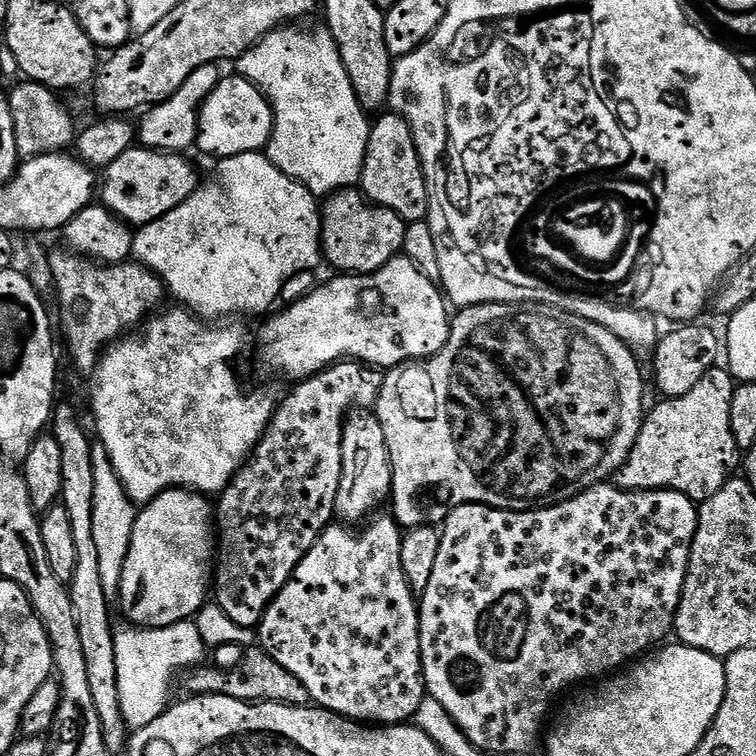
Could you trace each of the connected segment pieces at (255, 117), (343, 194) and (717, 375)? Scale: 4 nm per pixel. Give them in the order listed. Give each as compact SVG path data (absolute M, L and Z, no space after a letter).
M225 75L218 86L214 86L196 118L195 147L215 158L264 152L268 139L272 137L272 108L268 105L268 99L245 76L231 75Z
M355 187L341 188L323 201L320 213L320 250L340 274L376 272L403 249L406 222L394 210L369 204Z
M717 366L708 371L685 396L661 399L656 409L645 415L634 446L629 450L623 464L615 469L614 483L628 492L649 490L671 490L689 496L693 502L703 502L717 494L736 471L736 459L741 459L741 449L736 447L734 434L730 430L730 402L734 398L737 381L732 379L727 367Z

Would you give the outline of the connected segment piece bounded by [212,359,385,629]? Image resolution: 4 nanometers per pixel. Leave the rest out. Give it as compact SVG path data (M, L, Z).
M345 359L339 364L331 364L323 372L315 372L306 380L299 381L300 392L292 392L288 397L281 399L276 405L276 412L272 416L263 436L260 437L256 447L252 449L243 466L236 472L236 477L219 493L214 504L214 528L218 533L217 558L214 562L212 596L214 602L222 612L242 628L257 627L269 602L281 592L282 586L292 577L294 570L300 564L305 554L318 542L318 538L324 533L324 529L333 523L336 516L336 495L342 478L342 434L344 433L344 417L353 410L368 410L375 405L376 399L384 385L385 373L379 368L373 368L371 364L361 364L355 360Z

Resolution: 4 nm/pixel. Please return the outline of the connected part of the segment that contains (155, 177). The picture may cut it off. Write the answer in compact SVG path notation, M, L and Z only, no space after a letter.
M133 146L118 154L110 166L103 169L102 183L98 188L98 200L104 207L109 208L115 216L124 221L129 226L143 226L170 214L186 198L190 198L196 193L197 188L202 183L202 176L196 173L196 168L187 160L187 155L179 152L155 152L152 148L143 146Z

